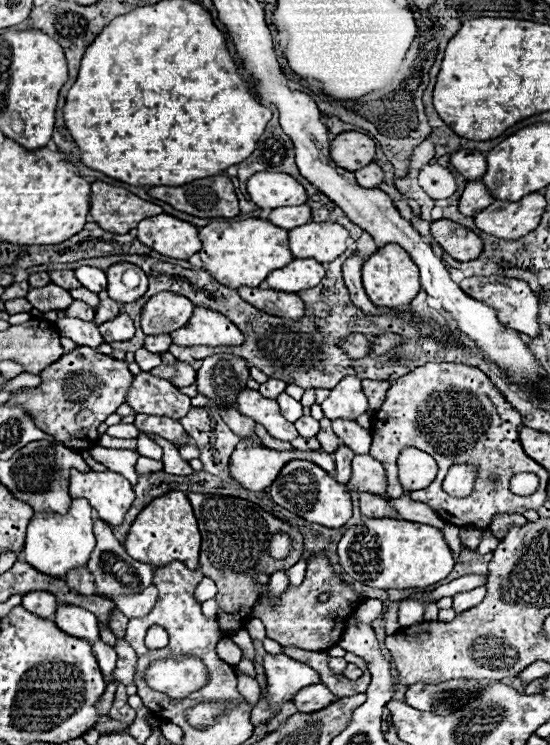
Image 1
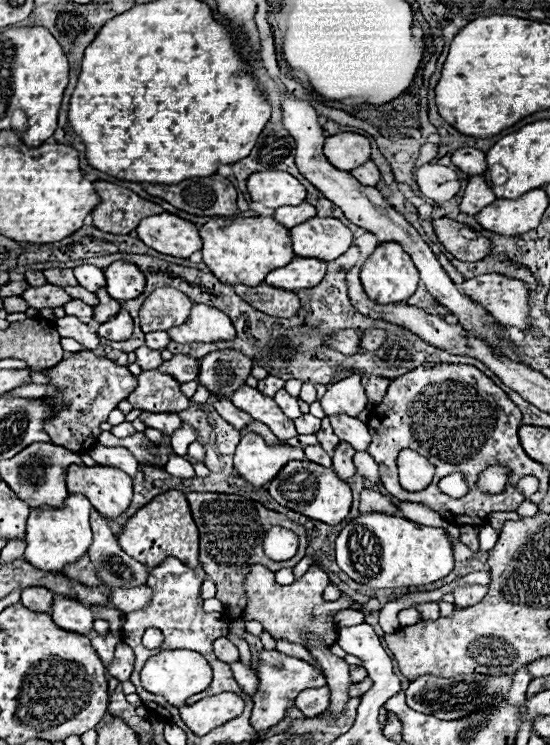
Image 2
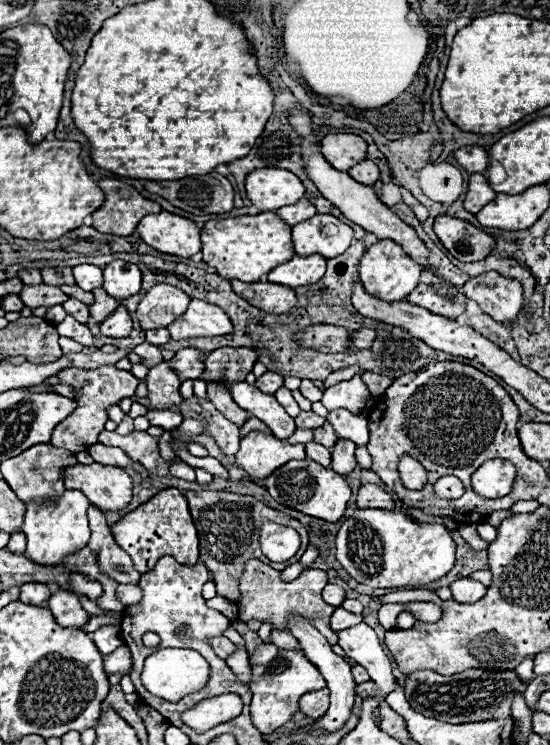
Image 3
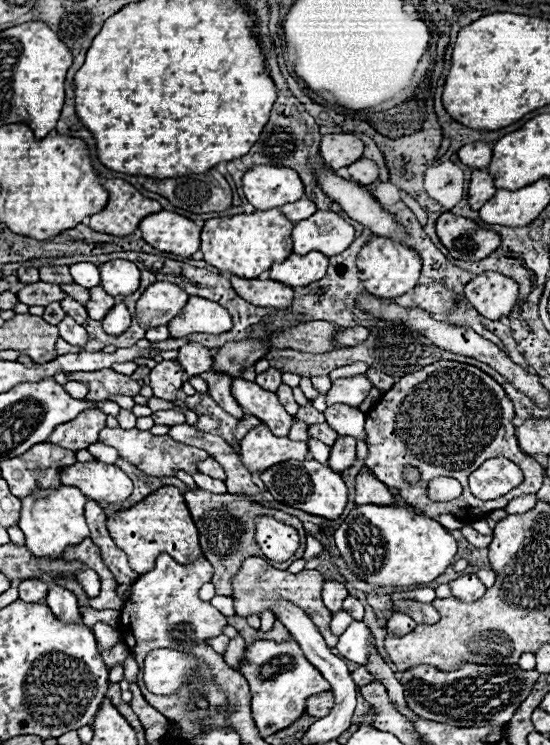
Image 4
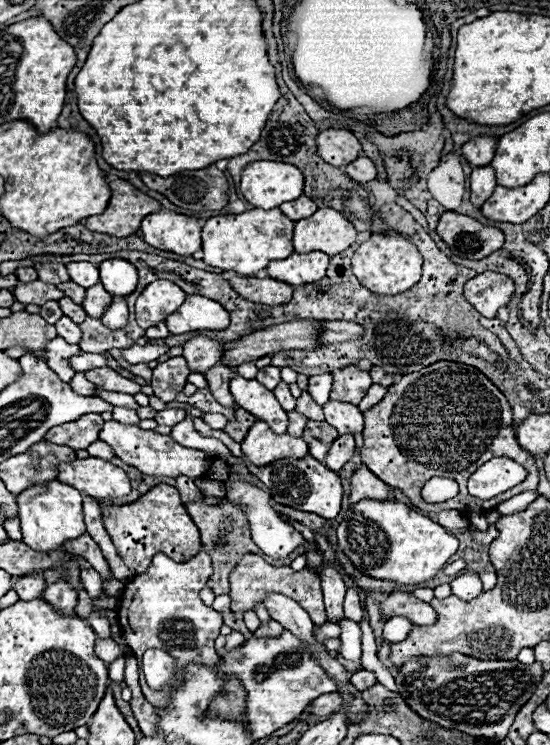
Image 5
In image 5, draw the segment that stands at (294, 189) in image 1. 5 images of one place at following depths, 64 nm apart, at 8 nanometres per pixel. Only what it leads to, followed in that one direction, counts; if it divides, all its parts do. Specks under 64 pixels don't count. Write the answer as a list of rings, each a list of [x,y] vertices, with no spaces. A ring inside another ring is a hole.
[[[258,160],[242,170],[240,192],[254,208],[270,210],[282,202],[296,200],[302,194],[302,188],[304,176],[292,164]]]

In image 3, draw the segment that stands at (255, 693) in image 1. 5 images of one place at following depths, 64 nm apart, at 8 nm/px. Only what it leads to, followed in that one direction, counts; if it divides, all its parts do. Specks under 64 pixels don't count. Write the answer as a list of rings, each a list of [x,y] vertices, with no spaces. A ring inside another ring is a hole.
[[[236,646],[236,650],[226,658],[226,664],[236,672],[236,676],[240,676],[244,684],[250,684],[250,664],[248,664],[248,652],[244,648]]]

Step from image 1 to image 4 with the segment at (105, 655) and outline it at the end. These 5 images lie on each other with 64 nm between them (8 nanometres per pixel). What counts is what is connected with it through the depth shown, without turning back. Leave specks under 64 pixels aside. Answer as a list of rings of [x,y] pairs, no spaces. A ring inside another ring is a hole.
[[[96,622],[94,628],[92,628],[92,632],[94,632],[96,640],[98,640],[98,646],[102,646],[102,648],[112,648],[112,644],[122,642],[120,632],[116,628],[104,624],[104,622]]]

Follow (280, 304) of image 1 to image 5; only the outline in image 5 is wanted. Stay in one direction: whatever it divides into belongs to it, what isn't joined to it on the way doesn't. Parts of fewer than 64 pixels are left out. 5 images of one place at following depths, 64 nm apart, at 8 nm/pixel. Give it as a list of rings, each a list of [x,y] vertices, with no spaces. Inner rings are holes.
[[[234,276],[230,278],[230,286],[244,298],[260,304],[286,304],[292,298],[292,286],[272,280],[272,278],[256,278],[256,276]]]

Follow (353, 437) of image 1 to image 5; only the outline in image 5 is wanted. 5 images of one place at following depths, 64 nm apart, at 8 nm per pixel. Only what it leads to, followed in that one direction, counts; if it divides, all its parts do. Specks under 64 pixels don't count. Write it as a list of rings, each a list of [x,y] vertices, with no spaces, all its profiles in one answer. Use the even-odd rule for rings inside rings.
[[[328,400],[324,404],[324,414],[326,414],[326,422],[332,424],[340,434],[354,434],[364,430],[364,416],[354,404]]]

